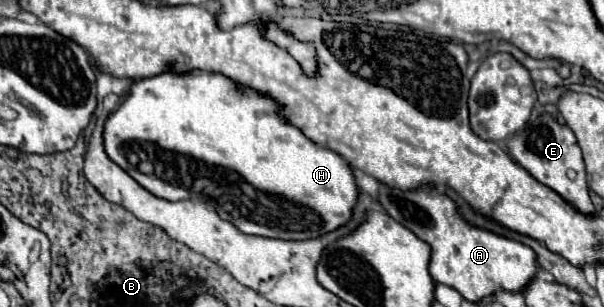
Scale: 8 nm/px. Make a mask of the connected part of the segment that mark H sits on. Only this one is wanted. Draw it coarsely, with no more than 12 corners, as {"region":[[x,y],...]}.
{"region":[[220,73],[138,79],[106,155],[242,233],[350,221],[348,163]]}

